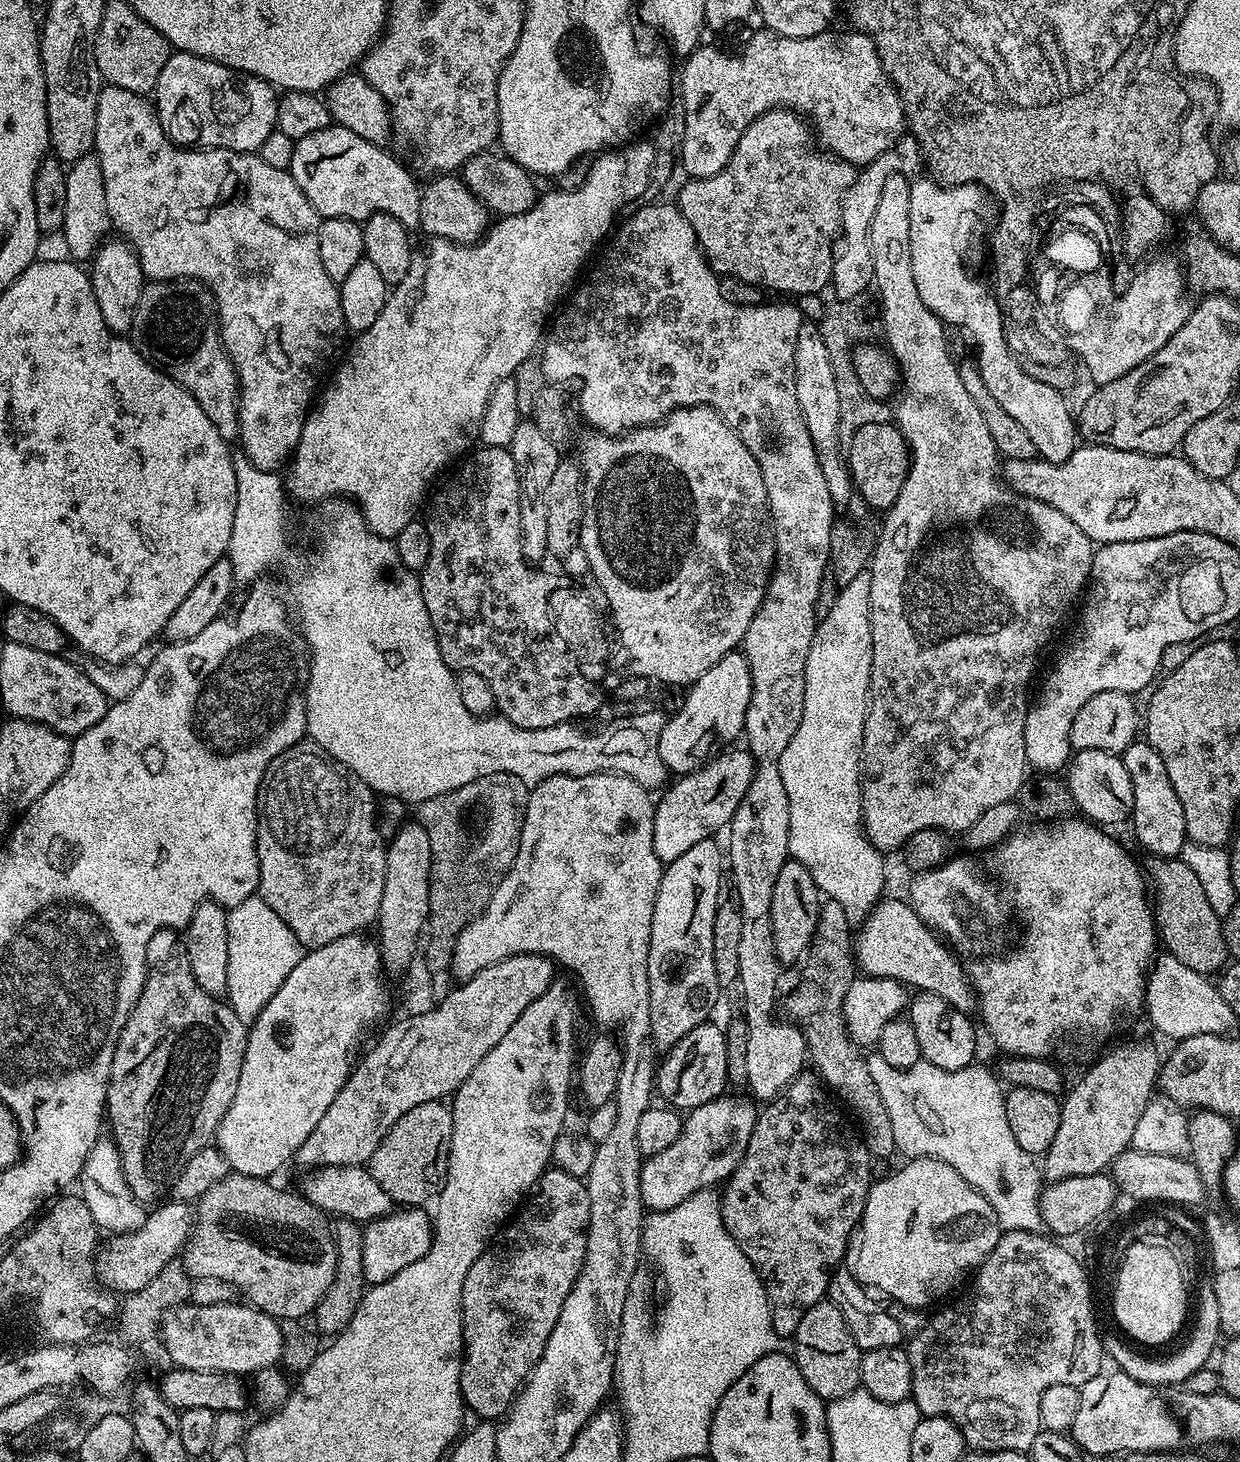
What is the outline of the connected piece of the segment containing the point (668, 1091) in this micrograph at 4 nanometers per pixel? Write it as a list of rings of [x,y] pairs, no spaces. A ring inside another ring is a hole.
[[[705,1022],[699,1024],[682,1042],[667,1049],[668,1056],[659,1061],[654,1081],[655,1091],[665,1105],[673,1109],[691,1110],[711,1100],[718,1100],[725,1095],[729,1087],[727,1076],[727,1038],[725,1029],[719,1024]]]

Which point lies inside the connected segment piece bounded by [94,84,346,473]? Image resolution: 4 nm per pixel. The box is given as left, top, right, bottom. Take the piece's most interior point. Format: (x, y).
(245, 230)

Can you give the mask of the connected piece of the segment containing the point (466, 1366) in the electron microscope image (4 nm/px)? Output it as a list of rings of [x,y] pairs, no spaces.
[[[549,1167],[540,1175],[540,1181],[527,1203],[493,1239],[478,1262],[470,1266],[466,1282],[462,1282],[464,1354],[460,1366],[460,1397],[464,1399],[465,1409],[481,1421],[496,1422],[508,1415],[532,1367],[542,1358],[550,1330],[554,1330],[554,1322],[558,1322],[558,1314],[562,1314],[562,1304],[566,1302],[570,1290],[574,1290],[574,1282],[578,1282],[578,1274],[586,1258],[589,1226],[590,1194],[587,1183],[566,1170]]]

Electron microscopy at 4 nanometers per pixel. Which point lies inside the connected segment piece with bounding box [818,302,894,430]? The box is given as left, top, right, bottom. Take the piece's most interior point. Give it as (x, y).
(841, 327)

